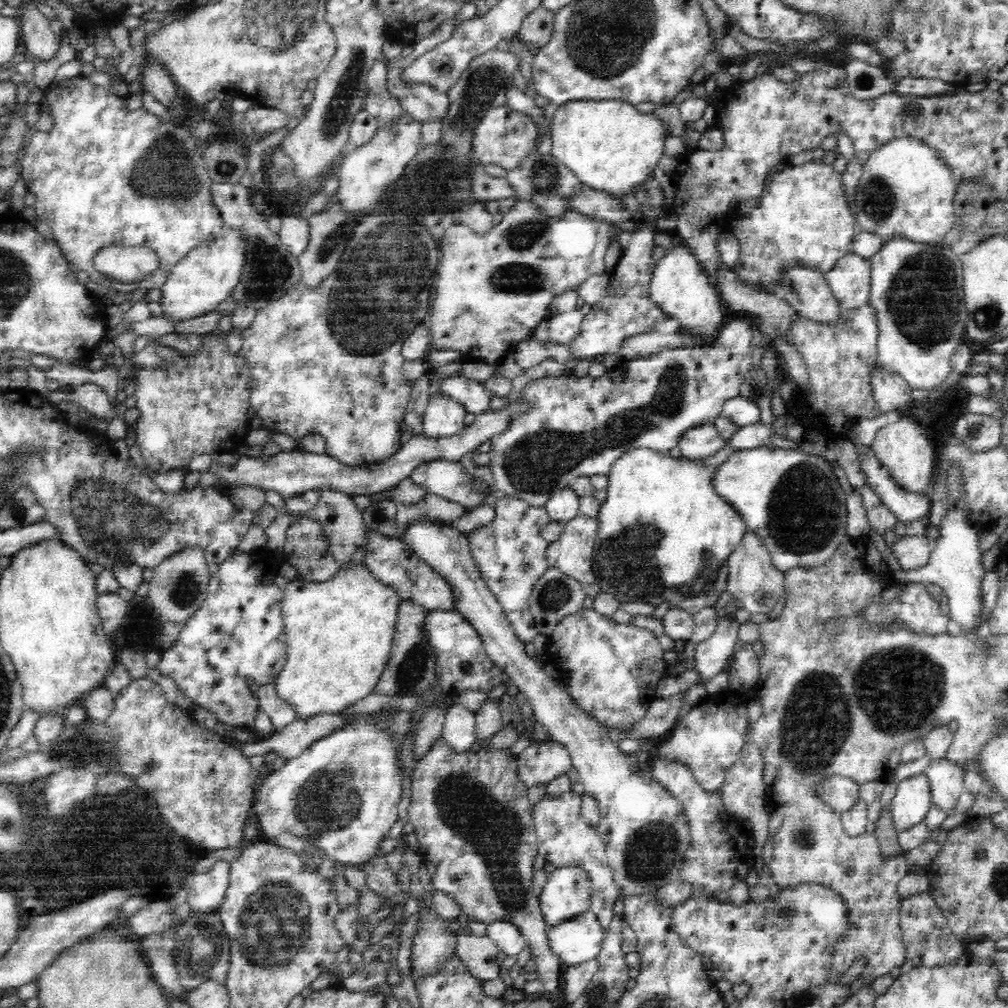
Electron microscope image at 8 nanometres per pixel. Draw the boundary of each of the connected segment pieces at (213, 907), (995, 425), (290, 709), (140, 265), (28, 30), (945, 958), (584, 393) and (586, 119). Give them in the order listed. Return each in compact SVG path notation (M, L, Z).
M218 860L208 872L186 874L185 902L195 914L216 914L225 899L231 871L230 860Z
M964 413L953 425L956 440L971 446L974 450L986 450L999 443L1001 423L991 415Z
M276 683L259 688L258 706L264 714L268 714L274 732L281 731L296 719L306 717L305 714L299 712L298 707L293 702L278 694Z
M110 242L98 246L90 261L98 272L124 281L143 277L143 274L156 270L160 264L160 257L150 247Z
M32 6L25 12L21 31L28 49L26 55L34 64L52 62L58 56L61 38L49 28L41 7Z
M915 893L905 897L901 904L901 931L903 934L904 958L910 960L913 967L934 968L948 966L962 955L962 947L952 935L945 914L938 905L934 905L927 894Z
M746 314L735 316L732 320L721 320L716 326L714 334L710 334L707 342L704 345L696 347L677 348L662 351L657 355L650 355L647 357L639 357L638 359L622 360L616 368L610 369L605 375L599 378L592 378L589 374L578 380L573 378L568 379L566 376L551 378L551 379L536 379L532 381L527 387L527 394L531 398L537 400L537 409L513 420L513 423L501 432L500 434L491 437L493 442L493 454L491 467L493 470L494 484L502 494L507 494L514 499L524 500L532 506L543 506L552 496L554 492L569 489L575 478L578 476L589 476L593 474L606 474L612 464L612 460L616 460L618 456L622 456L626 450L630 448L638 448L646 446L648 448L655 448L656 450L668 451L677 445L681 439L682 434L688 431L689 428L699 427L706 423L713 423L721 415L721 408L724 400L738 396L740 391L740 383L744 378L744 374L749 370L752 362L752 342L757 341L754 333L750 328L750 320Z
M578 99L565 101L556 106L550 127L551 156L563 162L580 182L591 188L611 193L628 193L630 188L640 182L644 176L653 174L661 155L665 153L666 136L670 134L670 125L652 112L640 112L636 104L624 99Z

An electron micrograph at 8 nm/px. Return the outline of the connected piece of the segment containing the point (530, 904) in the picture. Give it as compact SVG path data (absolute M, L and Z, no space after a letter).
M443 732L419 756L412 776L411 800L408 818L416 832L416 852L434 862L436 871L431 877L434 890L452 897L474 922L492 924L496 921L511 922L526 941L531 960L536 965L536 976L548 994L556 992L559 985L561 963L551 949L548 929L544 922L539 896L532 893L534 860L539 856L539 836L533 819L533 805L528 801L527 783L518 773L518 757L511 747L494 748L482 739L482 748L455 750Z

